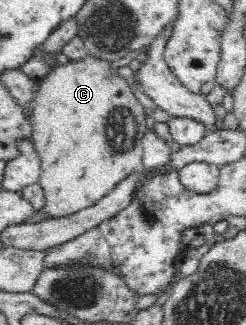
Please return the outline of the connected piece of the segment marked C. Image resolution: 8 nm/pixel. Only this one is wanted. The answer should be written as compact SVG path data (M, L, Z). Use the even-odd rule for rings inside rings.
M87 55L80 61L57 65L38 81L32 101L33 143L41 159L40 187L46 196L44 211L52 218L62 217L92 207L130 174L141 170L143 141L149 111L130 88L130 81L113 69L112 61Z

